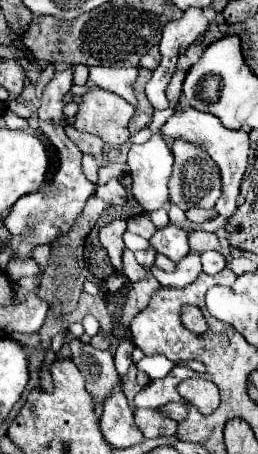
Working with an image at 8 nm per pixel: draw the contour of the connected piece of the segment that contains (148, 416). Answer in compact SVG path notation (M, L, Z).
M136 410L136 426L142 430L144 438L160 438L160 436L174 436L176 434L176 422L170 418L164 418L156 410Z

